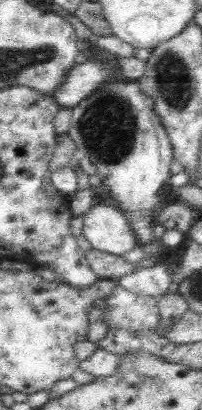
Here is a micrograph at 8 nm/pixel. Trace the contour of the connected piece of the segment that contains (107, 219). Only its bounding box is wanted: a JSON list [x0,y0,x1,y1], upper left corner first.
[81,198,136,256]

